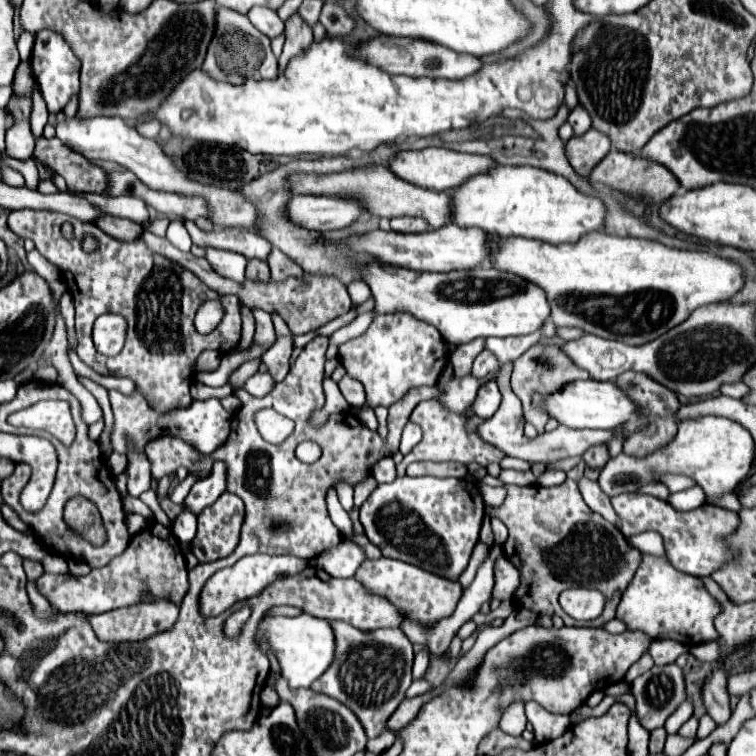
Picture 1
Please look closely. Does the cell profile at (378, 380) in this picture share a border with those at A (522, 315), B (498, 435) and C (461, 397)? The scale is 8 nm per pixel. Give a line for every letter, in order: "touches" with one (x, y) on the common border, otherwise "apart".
A: touches (388, 313)
B: apart
C: touches (440, 373)

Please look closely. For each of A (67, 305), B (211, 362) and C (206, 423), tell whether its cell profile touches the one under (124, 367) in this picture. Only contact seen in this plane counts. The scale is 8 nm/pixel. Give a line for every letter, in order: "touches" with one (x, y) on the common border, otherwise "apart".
A: touches (71, 295)
B: touches (199, 354)
C: touches (155, 408)

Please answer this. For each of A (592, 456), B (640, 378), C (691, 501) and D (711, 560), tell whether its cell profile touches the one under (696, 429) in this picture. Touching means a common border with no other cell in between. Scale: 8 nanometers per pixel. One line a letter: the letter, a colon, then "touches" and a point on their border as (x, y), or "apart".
A: touches (604, 463)
B: touches (654, 449)
C: touches (702, 488)
D: touches (623, 493)

